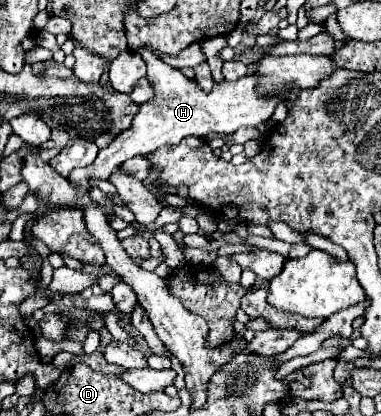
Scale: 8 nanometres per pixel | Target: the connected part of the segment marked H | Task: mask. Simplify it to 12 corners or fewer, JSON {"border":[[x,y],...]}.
{"border":[[147,47],[155,97],[97,159],[73,169],[91,189],[117,167],[185,137],[233,133],[269,121],[257,77],[205,93]]}

